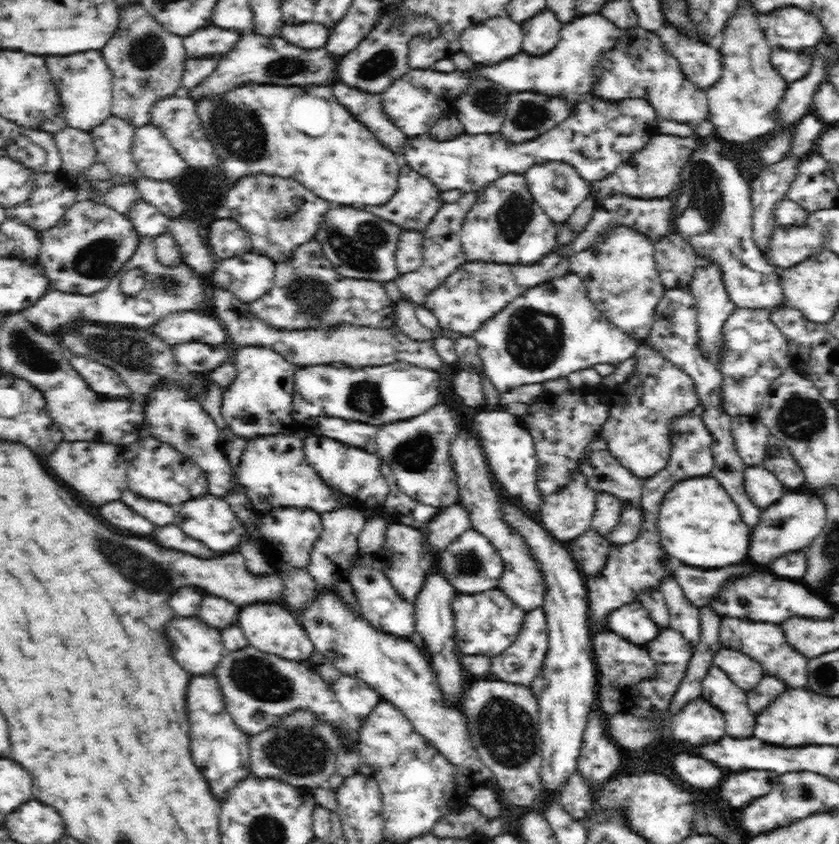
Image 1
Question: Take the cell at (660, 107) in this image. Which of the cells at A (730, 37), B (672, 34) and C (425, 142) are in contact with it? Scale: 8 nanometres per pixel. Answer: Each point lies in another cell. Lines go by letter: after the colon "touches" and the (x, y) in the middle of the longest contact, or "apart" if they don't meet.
A: touches (707, 113)
B: touches (679, 62)
C: touches (626, 99)

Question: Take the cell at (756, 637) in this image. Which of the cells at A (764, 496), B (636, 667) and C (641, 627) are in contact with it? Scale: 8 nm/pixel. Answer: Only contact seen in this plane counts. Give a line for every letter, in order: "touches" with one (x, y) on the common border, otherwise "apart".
A: apart
B: apart
C: apart

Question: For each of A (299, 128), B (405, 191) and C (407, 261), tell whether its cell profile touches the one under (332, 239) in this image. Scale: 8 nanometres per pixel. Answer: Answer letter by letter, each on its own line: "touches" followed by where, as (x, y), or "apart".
A: touches (344, 205)
B: touches (380, 217)
C: touches (395, 251)

